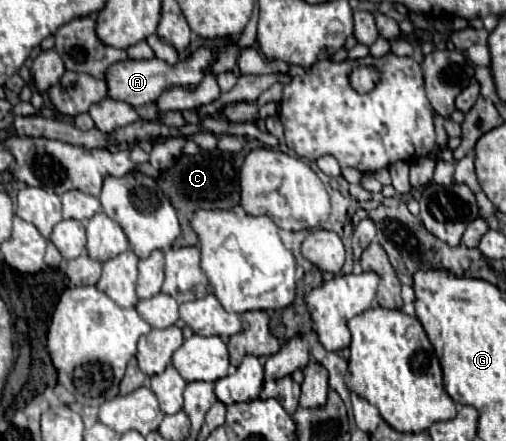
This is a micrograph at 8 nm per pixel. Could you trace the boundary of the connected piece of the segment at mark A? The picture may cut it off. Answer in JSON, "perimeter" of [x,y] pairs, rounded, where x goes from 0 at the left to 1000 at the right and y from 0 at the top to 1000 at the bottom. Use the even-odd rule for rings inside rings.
{"perimeter":[[[391,107],[379,125],[372,125],[364,138],[356,134],[352,143],[336,147],[320,134],[281,134],[281,138],[269,138],[269,134],[249,134],[249,138],[237,138],[237,143],[225,143],[217,156],[213,156],[213,170],[209,170],[209,184],[213,184],[213,215],[229,229],[249,229],[257,234],[261,243],[277,243],[277,238],[289,238],[289,234],[304,234],[324,206],[332,202],[344,202],[344,197],[356,197],[364,206],[387,206],[399,188],[399,179],[415,166],[419,147],[427,143],[435,125],[435,111],[431,107]]]}

